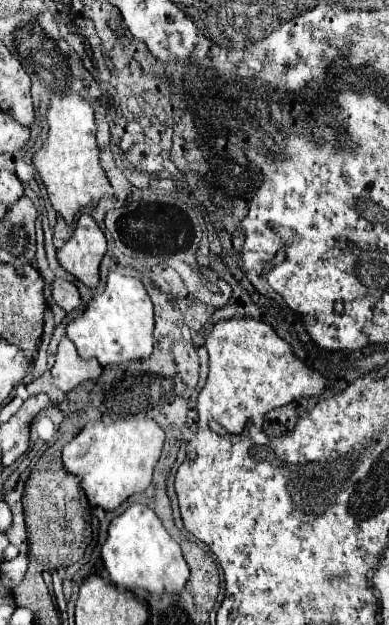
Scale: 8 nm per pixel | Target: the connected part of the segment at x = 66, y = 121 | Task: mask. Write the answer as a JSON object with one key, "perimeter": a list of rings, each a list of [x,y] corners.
{"perimeter":[[[77,93],[55,95],[51,99],[49,111],[49,137],[33,155],[33,165],[39,171],[43,185],[47,187],[49,201],[53,209],[65,219],[65,223],[73,223],[75,213],[87,207],[95,207],[103,195],[111,191],[109,179],[99,165],[99,147],[95,143],[95,115],[93,107],[79,97]]]}

